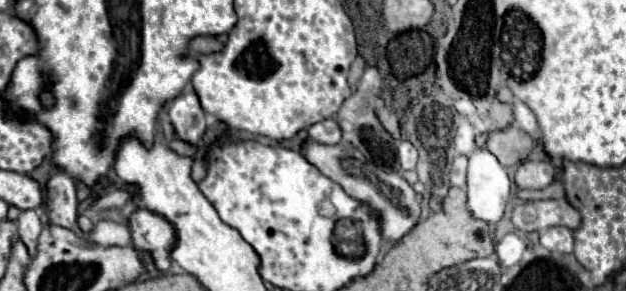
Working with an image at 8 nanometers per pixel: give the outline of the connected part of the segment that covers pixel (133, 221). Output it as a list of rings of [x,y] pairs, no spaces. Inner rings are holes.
[[[135,209],[127,219],[127,229],[131,233],[131,245],[141,253],[141,257],[151,259],[153,267],[165,273],[171,267],[169,253],[177,245],[177,233],[165,217],[149,209]]]

